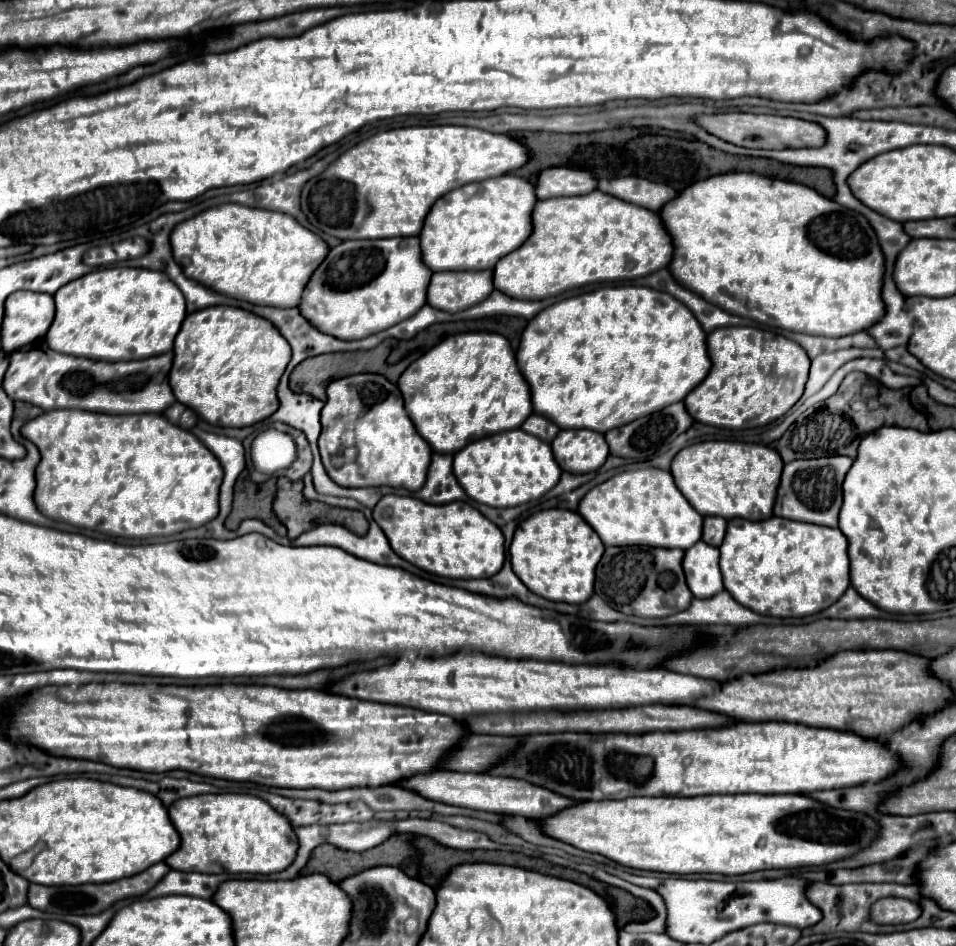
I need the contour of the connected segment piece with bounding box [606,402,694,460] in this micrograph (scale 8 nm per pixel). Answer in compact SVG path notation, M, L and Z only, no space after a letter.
M676 402L670 404L650 416L638 418L626 426L614 428L610 432L606 432L606 442L610 446L610 454L612 456L622 456L622 458L634 458L634 460L650 460L652 454L656 450L660 450L664 444L672 442L676 436L680 436L682 432L686 432L692 426L692 418L684 406L684 402Z

